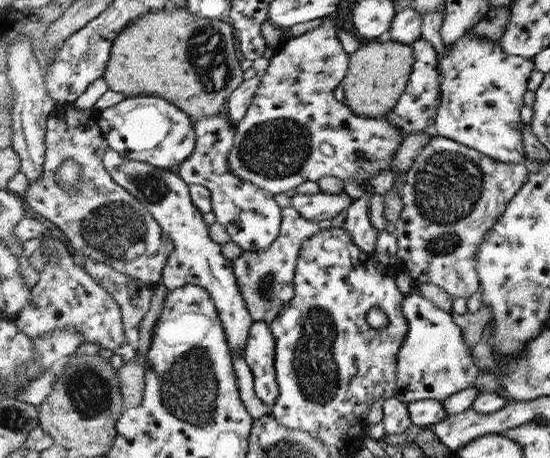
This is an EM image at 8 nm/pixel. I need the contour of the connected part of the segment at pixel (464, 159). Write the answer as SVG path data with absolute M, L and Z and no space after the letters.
M431 135L408 170L400 192L404 207L396 222L398 268L411 276L414 284L435 284L455 299L469 299L479 292L480 287L478 272L475 270L479 247L485 235L500 220L506 206L526 184L528 177L529 171L523 163L501 162L454 139Z

